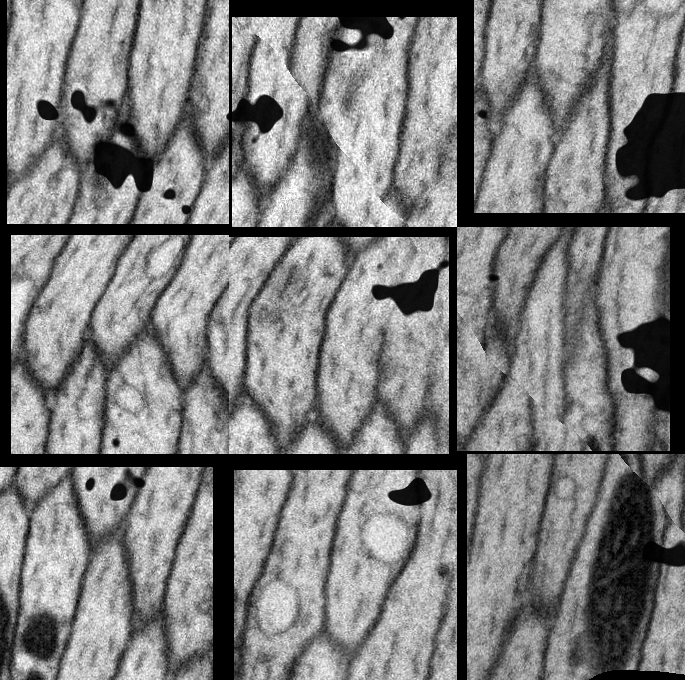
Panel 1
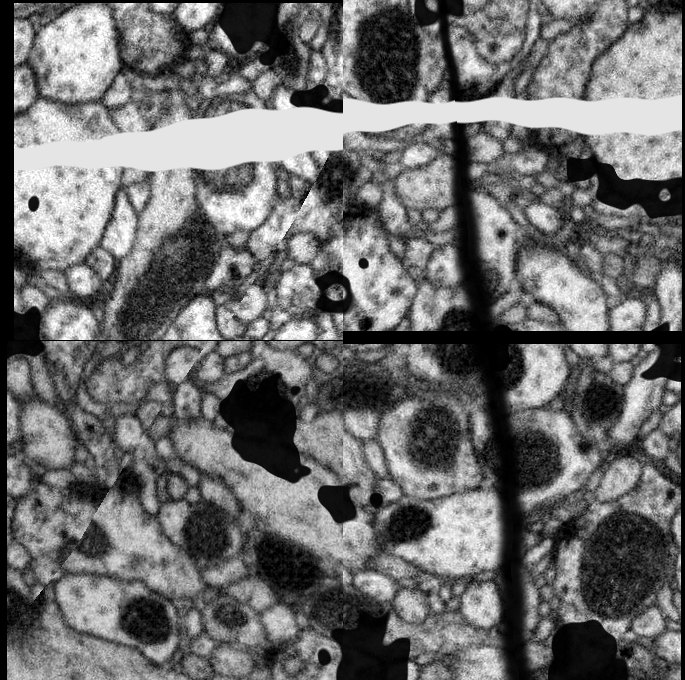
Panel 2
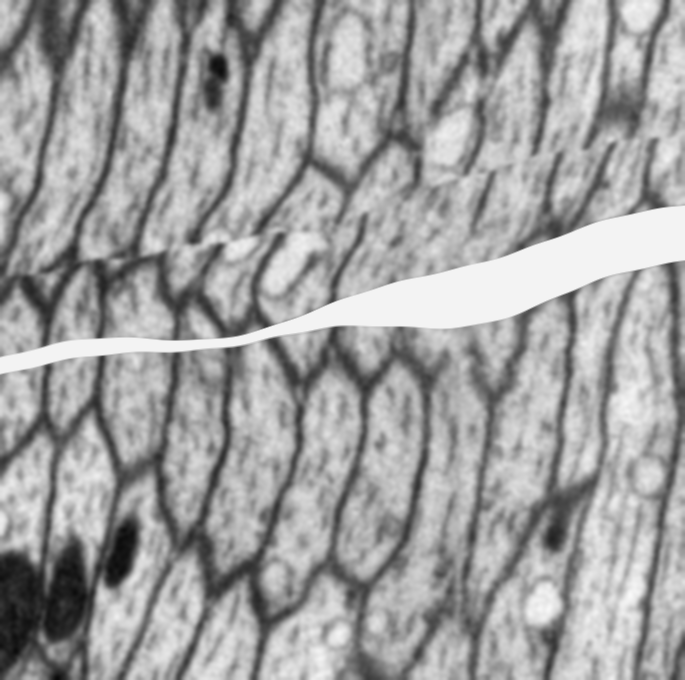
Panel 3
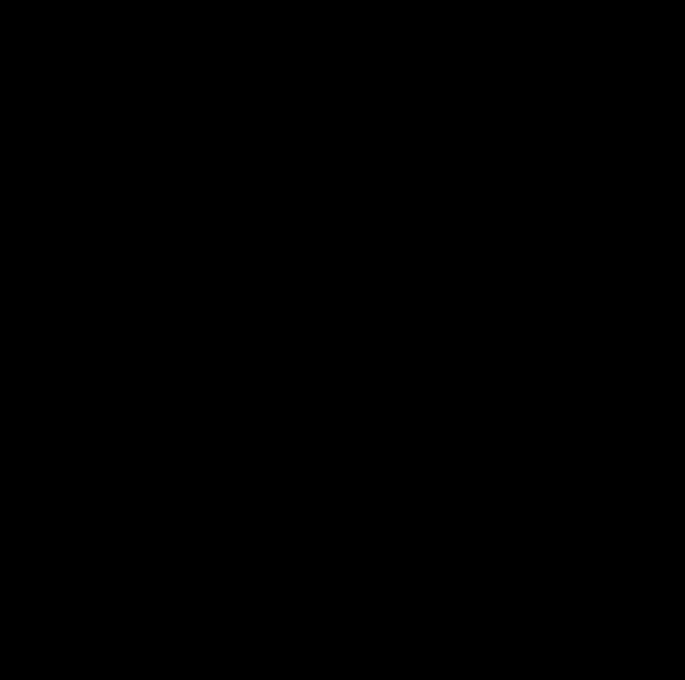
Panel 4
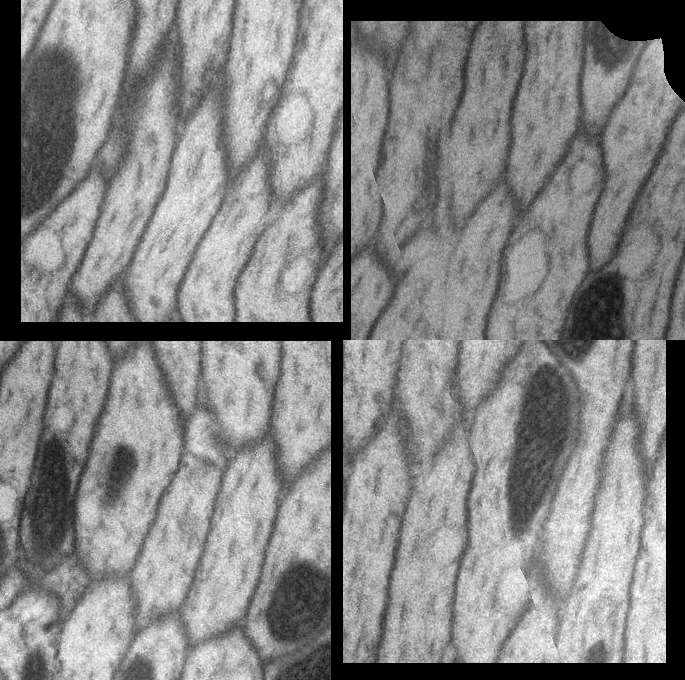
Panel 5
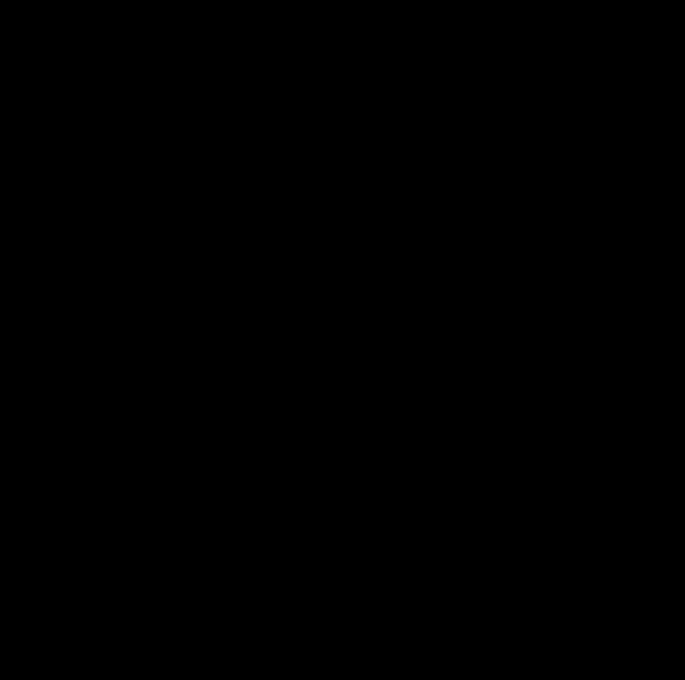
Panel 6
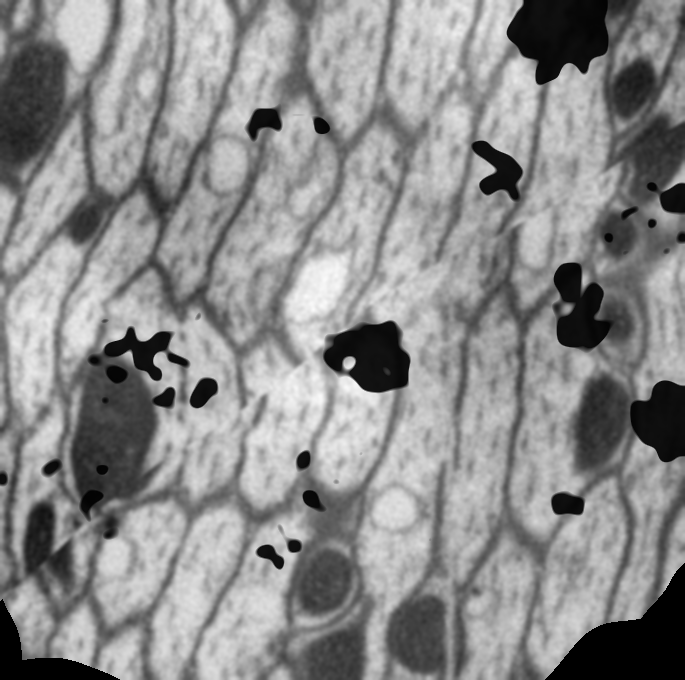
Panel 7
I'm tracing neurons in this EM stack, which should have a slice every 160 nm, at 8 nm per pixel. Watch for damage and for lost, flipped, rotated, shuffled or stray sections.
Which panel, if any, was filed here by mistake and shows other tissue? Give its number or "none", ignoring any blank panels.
2

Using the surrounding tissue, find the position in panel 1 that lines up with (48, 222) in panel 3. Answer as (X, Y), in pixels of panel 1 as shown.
(87, 256)

